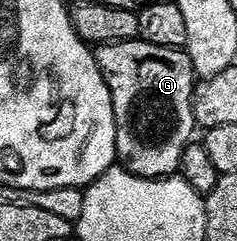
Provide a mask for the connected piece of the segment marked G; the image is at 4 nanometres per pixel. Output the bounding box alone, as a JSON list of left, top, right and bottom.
[95,42,198,178]

